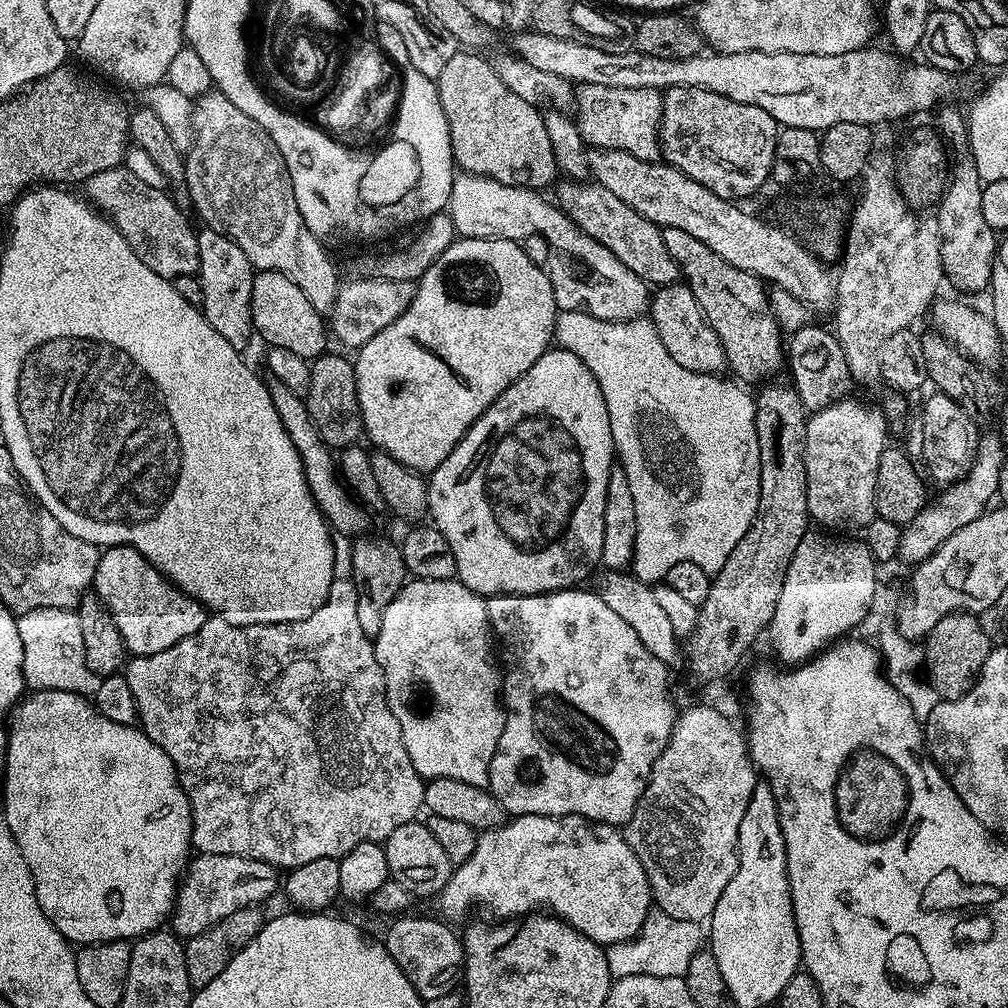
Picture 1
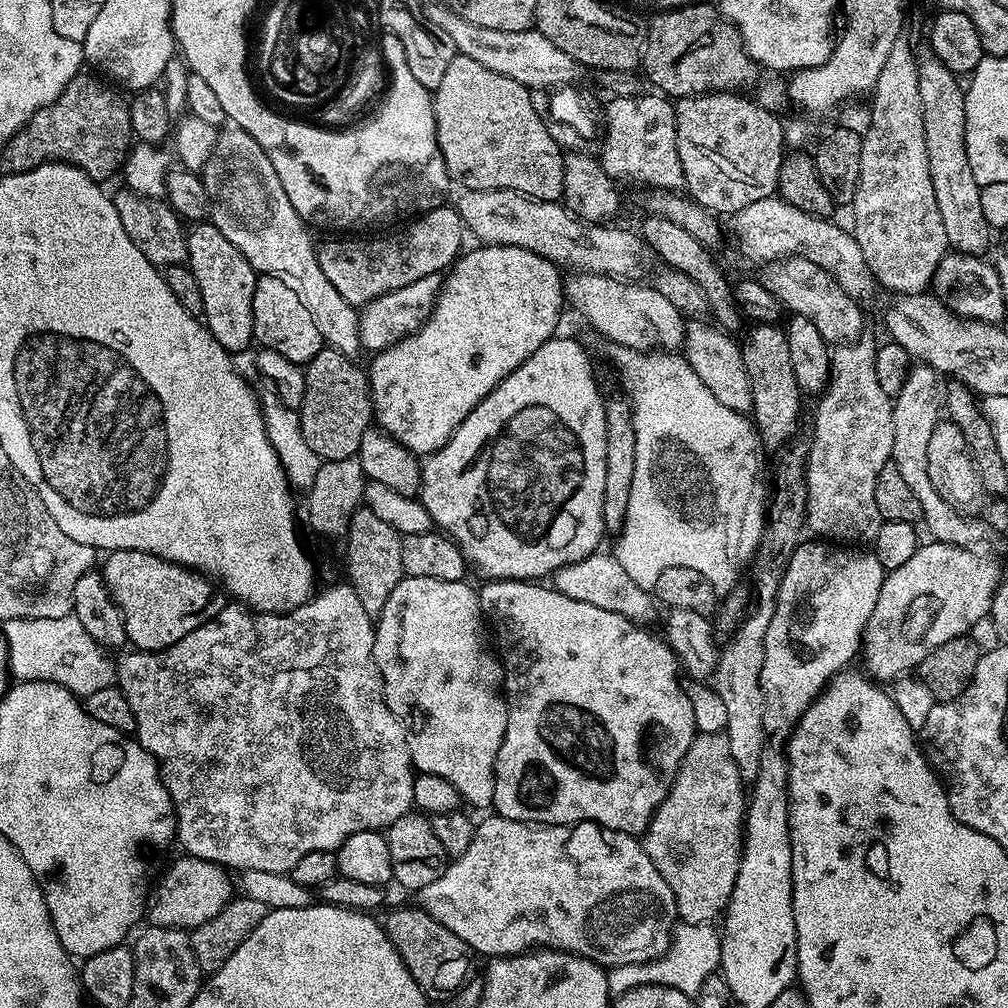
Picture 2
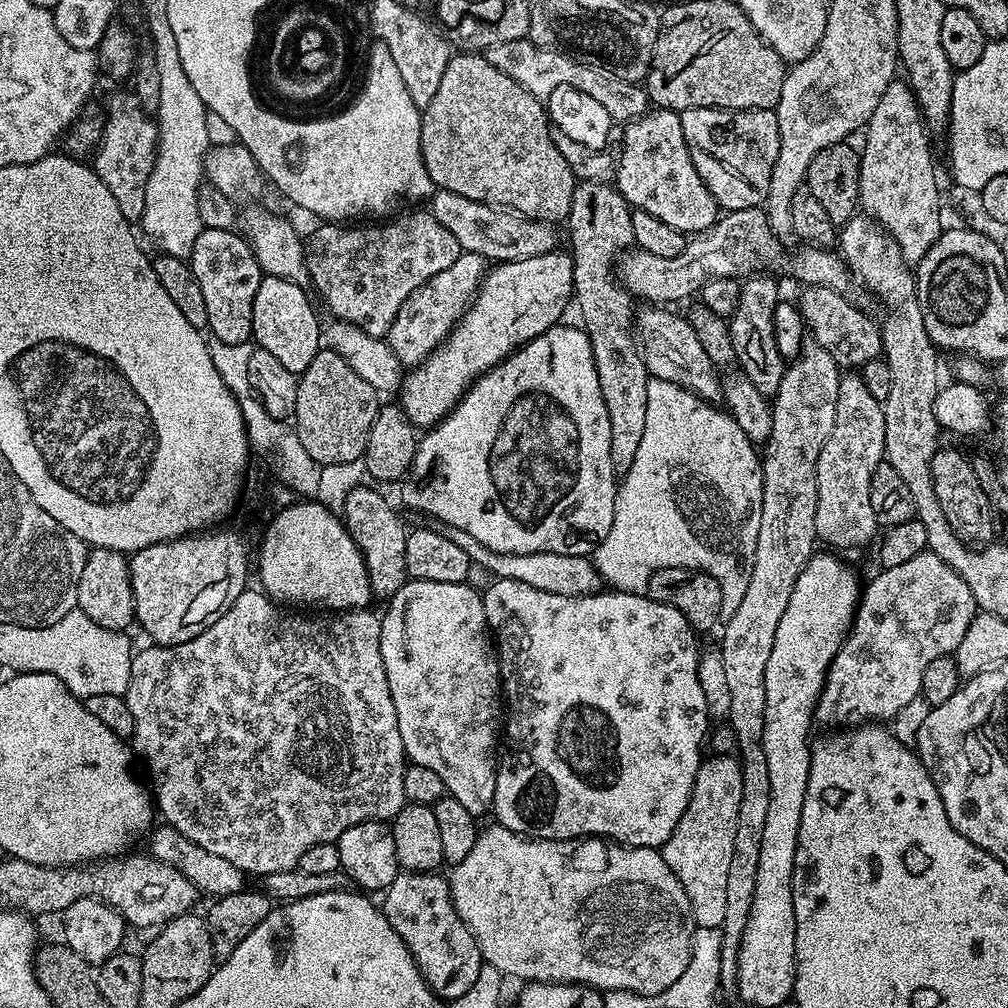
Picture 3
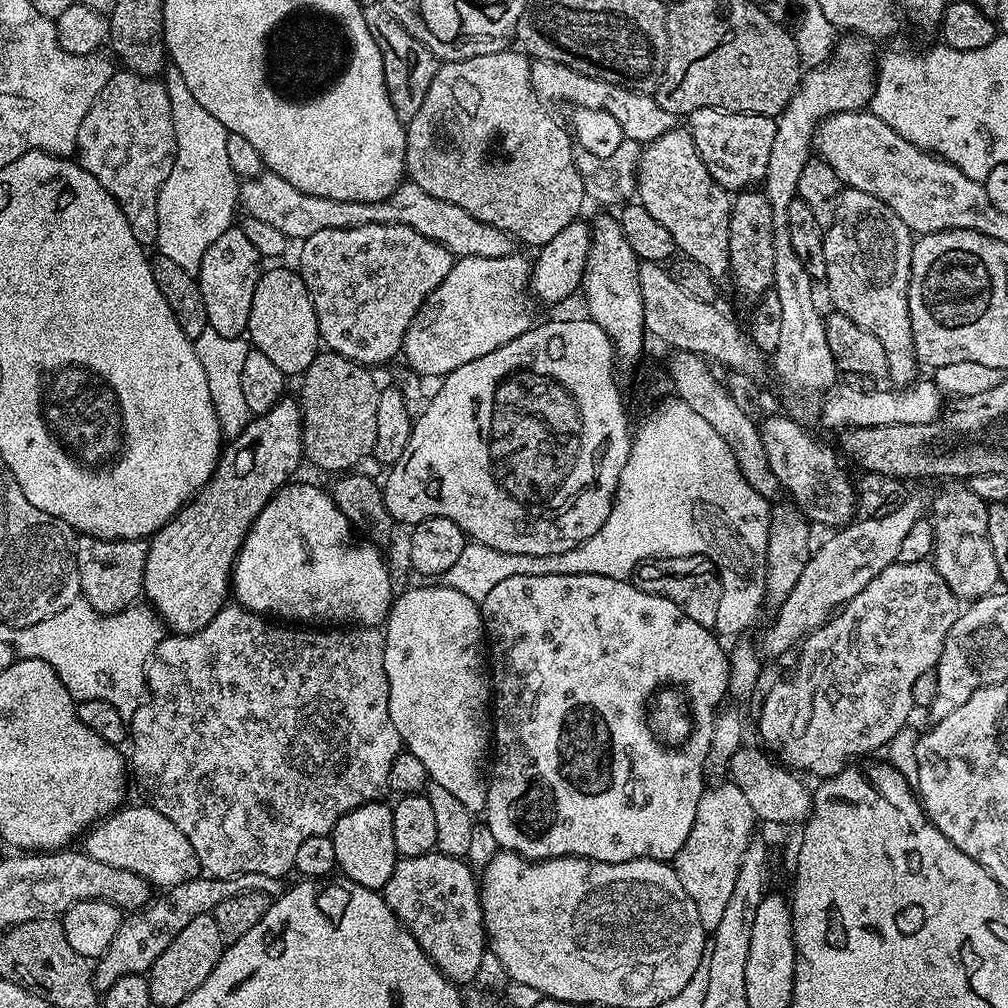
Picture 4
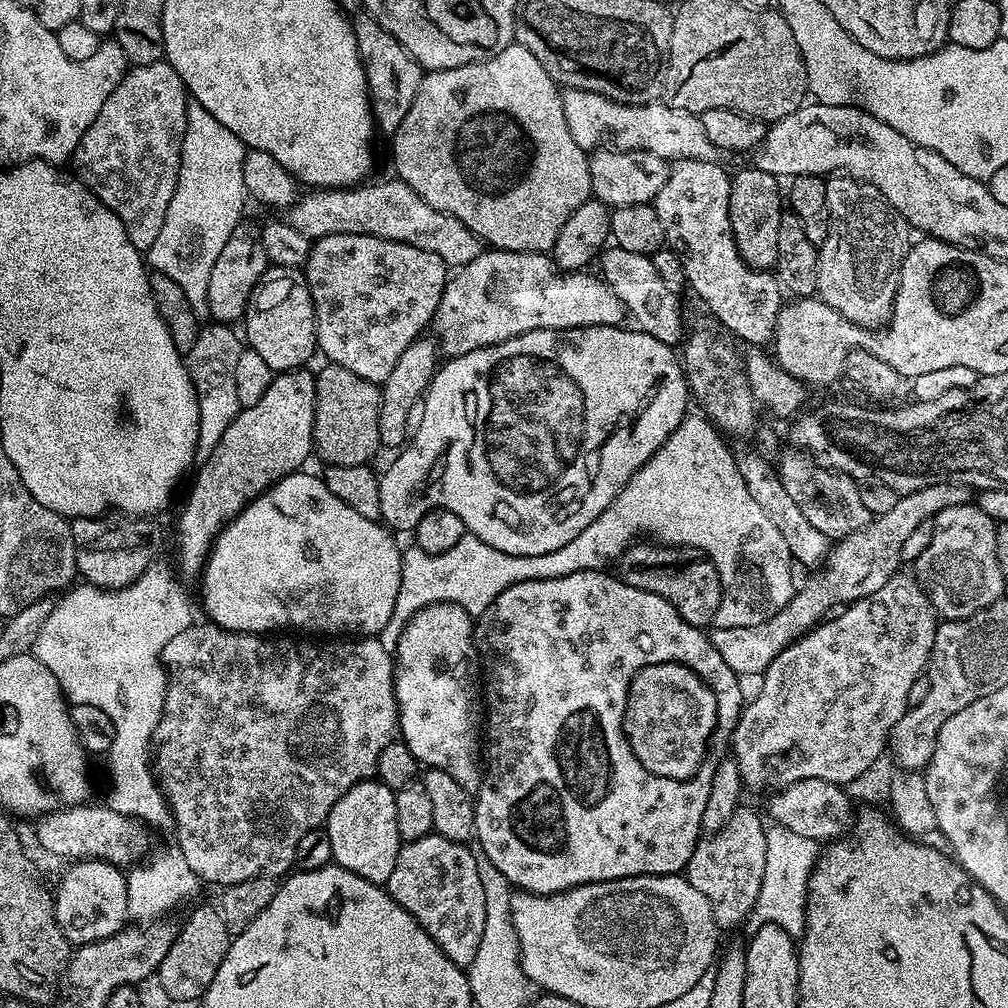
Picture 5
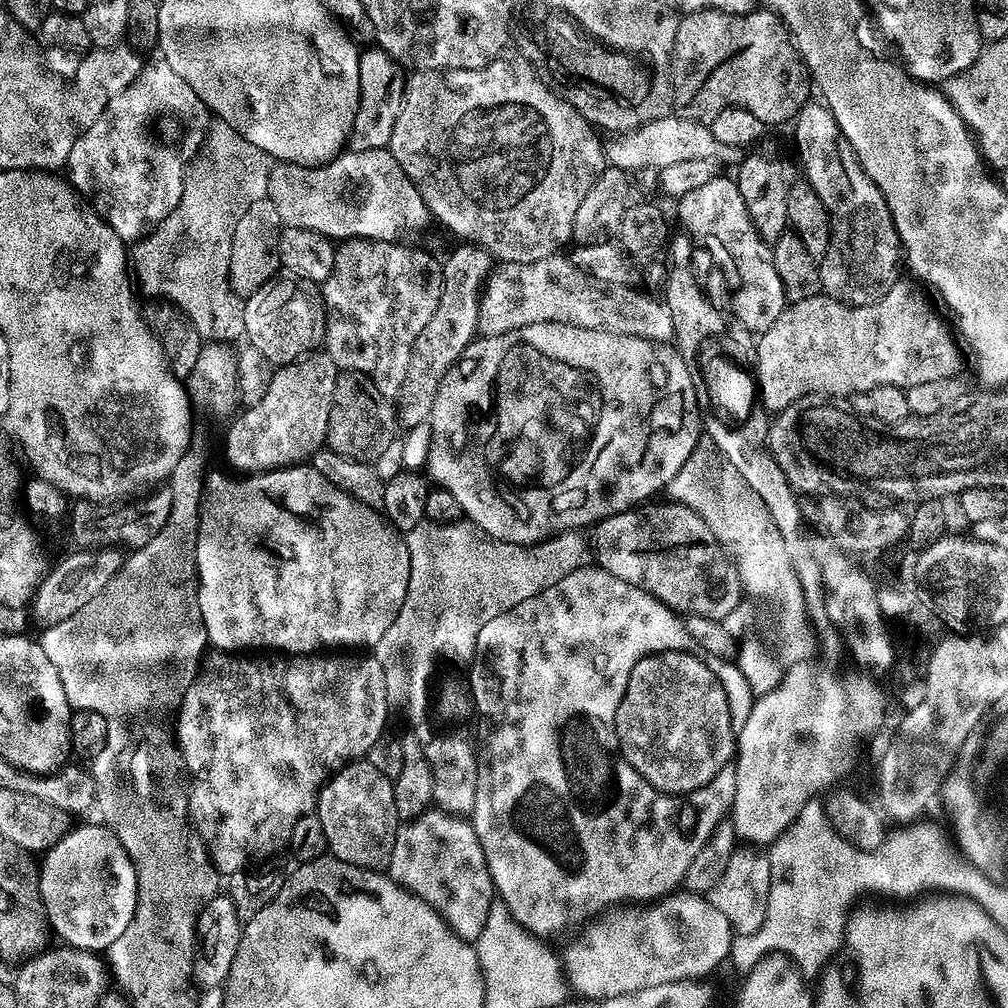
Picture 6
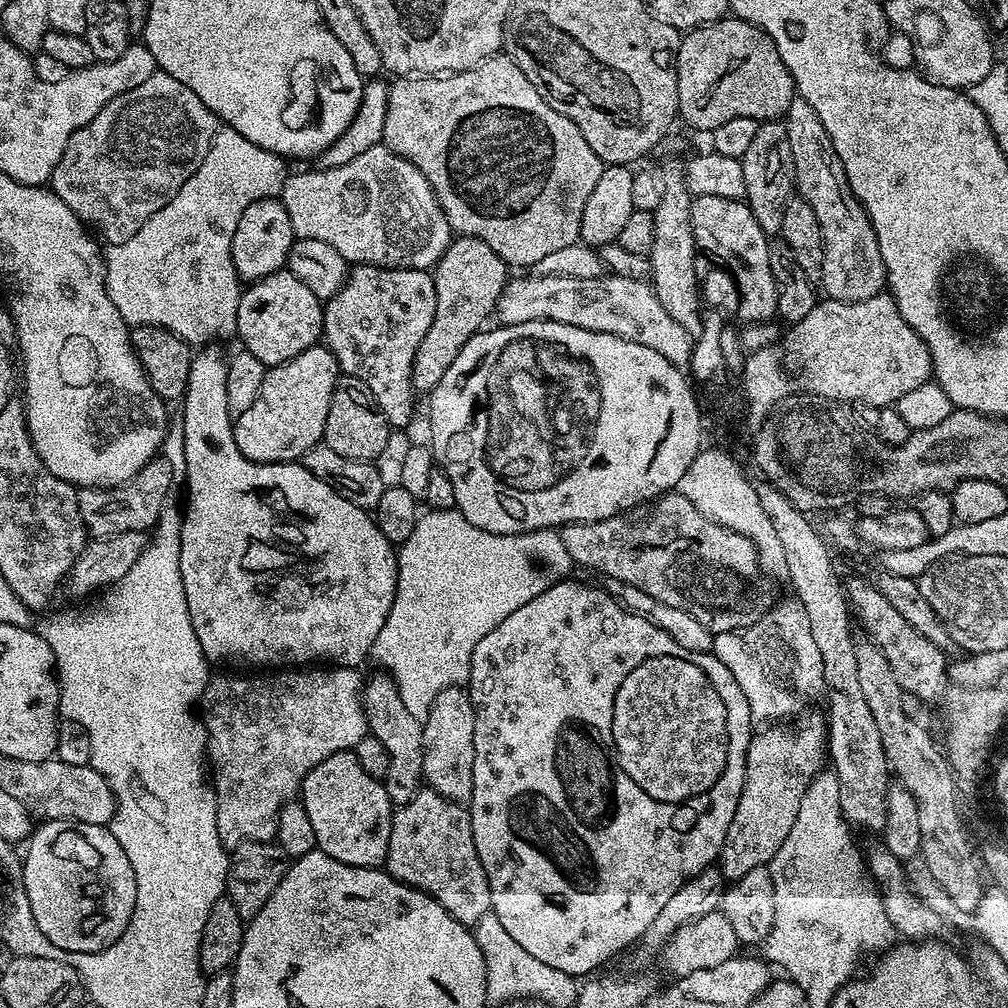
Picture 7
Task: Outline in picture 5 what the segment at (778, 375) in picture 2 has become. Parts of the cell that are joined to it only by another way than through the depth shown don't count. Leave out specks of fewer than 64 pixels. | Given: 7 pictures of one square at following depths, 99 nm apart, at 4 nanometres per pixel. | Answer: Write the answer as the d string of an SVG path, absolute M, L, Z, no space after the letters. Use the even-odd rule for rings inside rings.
M745 166L737 176L731 177L730 226L738 254L752 268L772 270L778 258L778 222L782 211L782 184L774 174Z

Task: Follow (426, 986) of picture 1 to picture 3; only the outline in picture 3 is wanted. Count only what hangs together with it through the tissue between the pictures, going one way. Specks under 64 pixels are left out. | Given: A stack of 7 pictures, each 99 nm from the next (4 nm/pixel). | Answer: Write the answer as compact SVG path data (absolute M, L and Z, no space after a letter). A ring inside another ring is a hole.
M401 871L382 893L382 911L390 926L394 926L398 938L406 942L406 950L410 950L430 990L434 990L441 1000L451 1002L462 998L462 994L470 990L471 984L478 978L482 961L474 934L470 934L454 910L448 880L440 875L439 871Z

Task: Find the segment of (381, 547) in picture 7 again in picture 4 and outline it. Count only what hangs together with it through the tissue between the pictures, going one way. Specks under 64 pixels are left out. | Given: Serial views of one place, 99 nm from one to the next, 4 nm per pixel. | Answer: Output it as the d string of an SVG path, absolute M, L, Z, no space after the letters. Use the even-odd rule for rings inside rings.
M289 482L279 488L250 526L240 547L236 567L232 569L231 591L235 603L252 612L273 612L268 614L304 626L383 625L388 618L388 609L392 607L394 591L388 564L376 549L379 547L358 535L325 489L323 492L312 484L296 483Z

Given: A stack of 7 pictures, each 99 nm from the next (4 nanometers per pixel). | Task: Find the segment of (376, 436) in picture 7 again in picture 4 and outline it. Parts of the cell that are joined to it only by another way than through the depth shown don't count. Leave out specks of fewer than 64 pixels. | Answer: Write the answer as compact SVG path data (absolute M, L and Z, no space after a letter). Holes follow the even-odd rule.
M321 350L302 373L298 403L307 463L324 472L344 474L372 456L381 385L368 372L371 371L365 365L356 364L337 352Z

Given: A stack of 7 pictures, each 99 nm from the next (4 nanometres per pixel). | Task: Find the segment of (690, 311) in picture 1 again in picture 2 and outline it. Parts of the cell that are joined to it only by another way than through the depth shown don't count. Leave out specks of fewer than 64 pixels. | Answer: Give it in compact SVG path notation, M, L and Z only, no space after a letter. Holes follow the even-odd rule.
M693 319L685 327L682 355L688 361L688 365L706 382L710 394L722 402L722 406L730 406L730 410L751 413L752 391L750 390L750 378L746 374L746 366L742 362L740 344L732 341L725 329L712 322L703 319Z

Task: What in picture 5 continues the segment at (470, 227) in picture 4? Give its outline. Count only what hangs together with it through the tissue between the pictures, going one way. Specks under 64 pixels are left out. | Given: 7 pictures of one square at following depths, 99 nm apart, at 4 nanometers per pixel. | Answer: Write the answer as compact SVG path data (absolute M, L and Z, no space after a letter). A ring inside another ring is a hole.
M398 178L384 180L381 184L361 183L347 188L329 188L327 190L308 190L286 212L286 223L294 226L298 234L306 234L309 241L315 242L330 234L366 234L387 240L406 242L418 246L418 250L430 250L438 254L449 269L465 268L482 251L482 242L458 218L434 210L406 182Z

